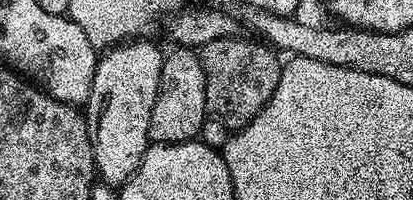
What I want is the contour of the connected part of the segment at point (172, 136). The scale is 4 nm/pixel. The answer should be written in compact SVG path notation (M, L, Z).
M171 47L162 58L156 106L150 111L150 138L156 144L179 144L197 137L206 111L206 79L201 55L192 48Z

